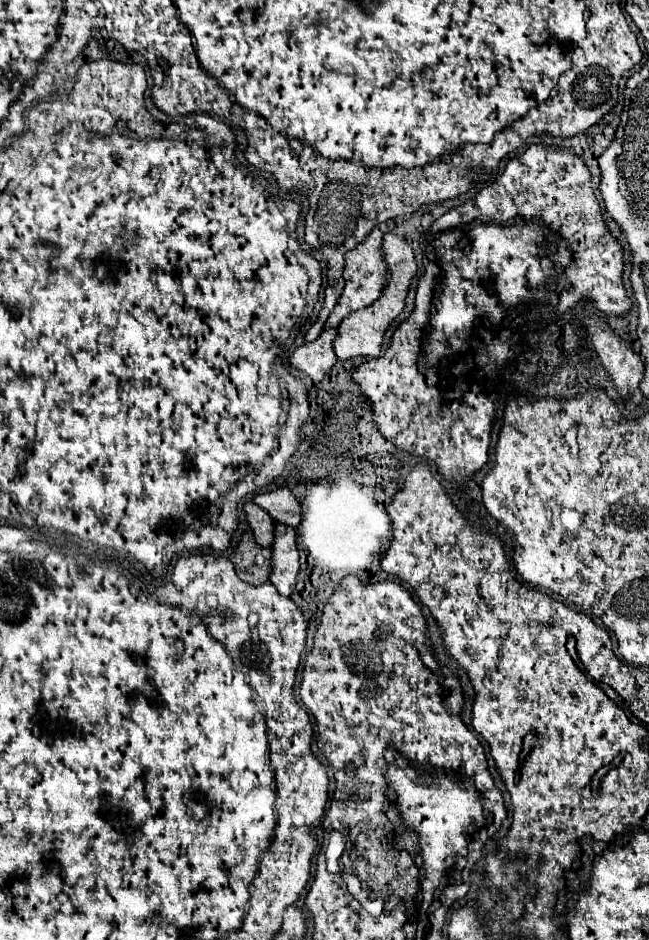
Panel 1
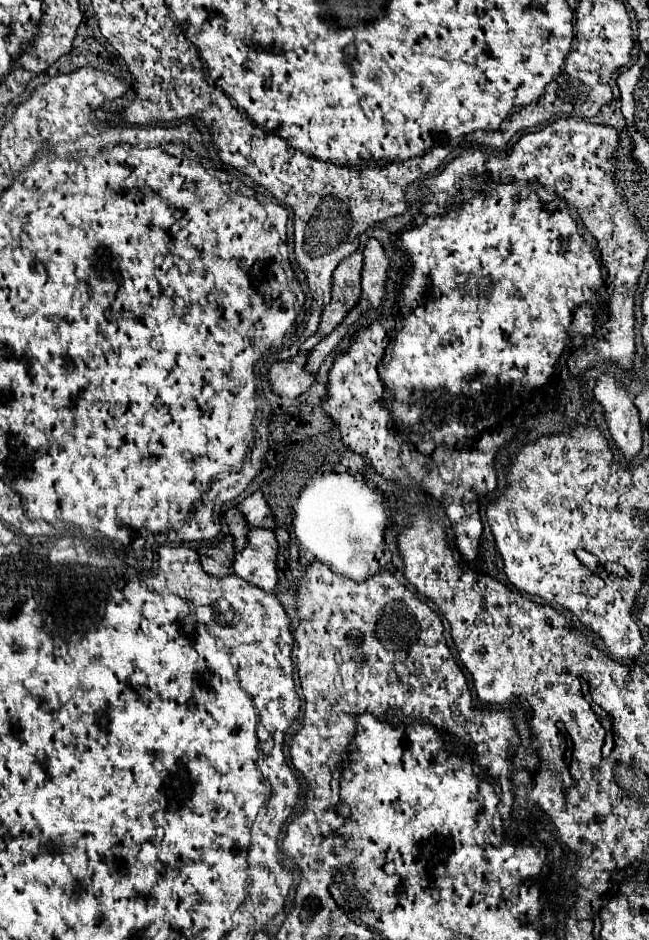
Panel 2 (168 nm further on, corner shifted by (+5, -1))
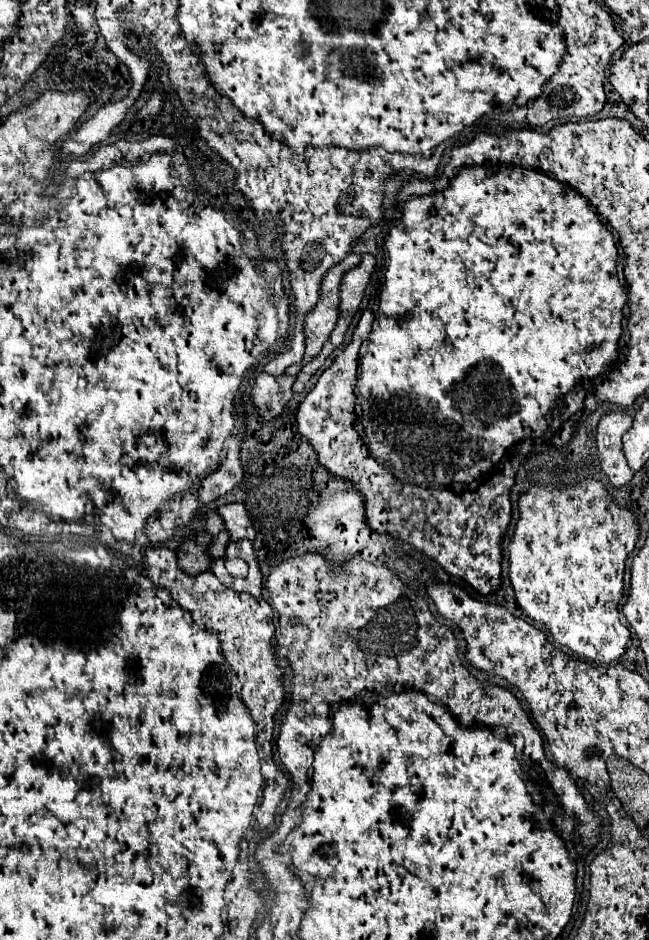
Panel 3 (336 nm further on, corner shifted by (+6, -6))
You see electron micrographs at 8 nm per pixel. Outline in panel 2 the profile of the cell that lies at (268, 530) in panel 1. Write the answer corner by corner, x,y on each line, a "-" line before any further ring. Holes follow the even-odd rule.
231,507
231,509
227,509
225,513
223,513
223,517
225,517
225,521
227,521
227,527
229,527
229,533
233,535
233,539
235,539
235,551
241,551
245,545
247,545
247,533
249,533
249,527
245,525
245,517
235,509
235,507

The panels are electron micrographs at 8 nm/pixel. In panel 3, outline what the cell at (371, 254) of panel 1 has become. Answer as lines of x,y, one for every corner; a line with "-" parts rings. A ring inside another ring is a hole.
348,254
340,264
336,264
336,268
328,270
328,276
324,276
322,300
306,316
306,322
304,322
304,332
306,332
306,354
304,354
304,362
290,366
286,370
286,374
298,374
322,350
324,342
328,340
330,332
334,330
334,326
338,322
342,276
348,270
356,268
356,264
360,264
360,260
362,260
360,254

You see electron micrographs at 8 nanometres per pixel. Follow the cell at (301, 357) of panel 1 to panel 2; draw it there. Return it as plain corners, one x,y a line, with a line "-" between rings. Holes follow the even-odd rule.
299,353
295,357
291,357
289,361
277,361
269,367
269,381
273,387
273,393
283,397
283,399
293,399
301,393
305,393
315,377
305,373
305,363
307,363
307,353

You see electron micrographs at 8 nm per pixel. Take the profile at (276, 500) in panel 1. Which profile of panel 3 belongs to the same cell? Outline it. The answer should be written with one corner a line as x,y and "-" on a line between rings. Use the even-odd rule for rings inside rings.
228,504
228,506
218,508
218,512
224,518
232,540
244,540
244,538
254,540
256,538
250,514
244,504

